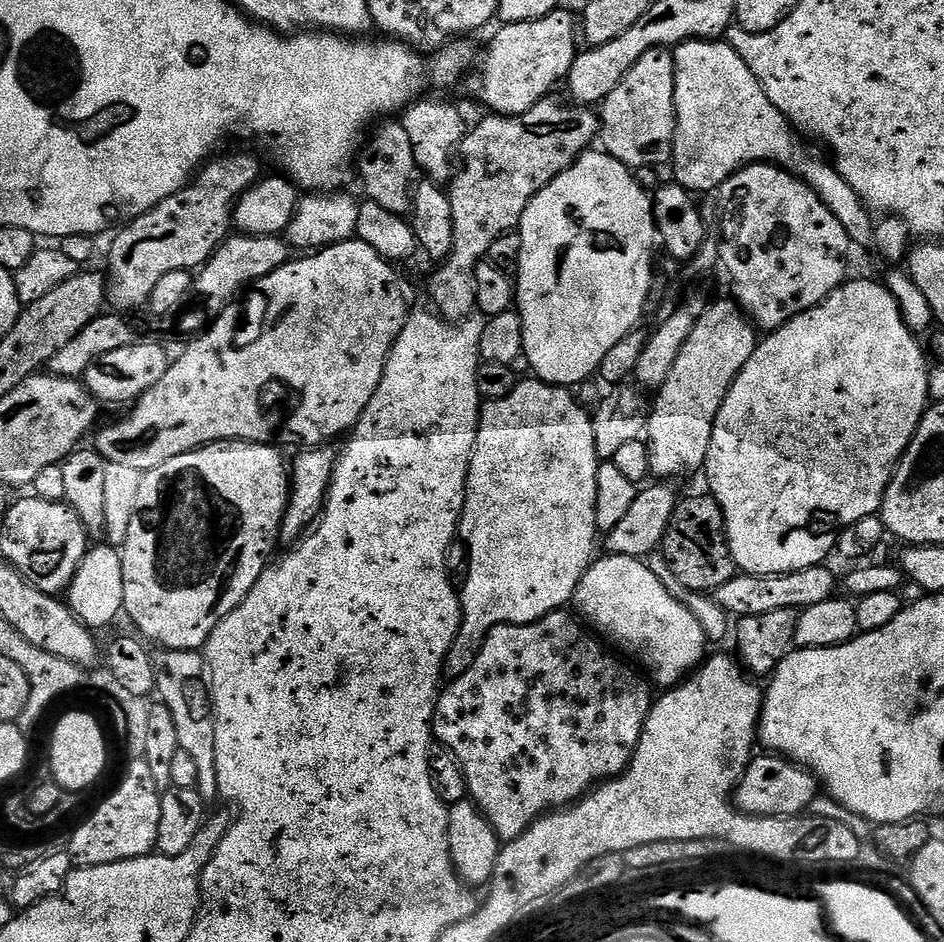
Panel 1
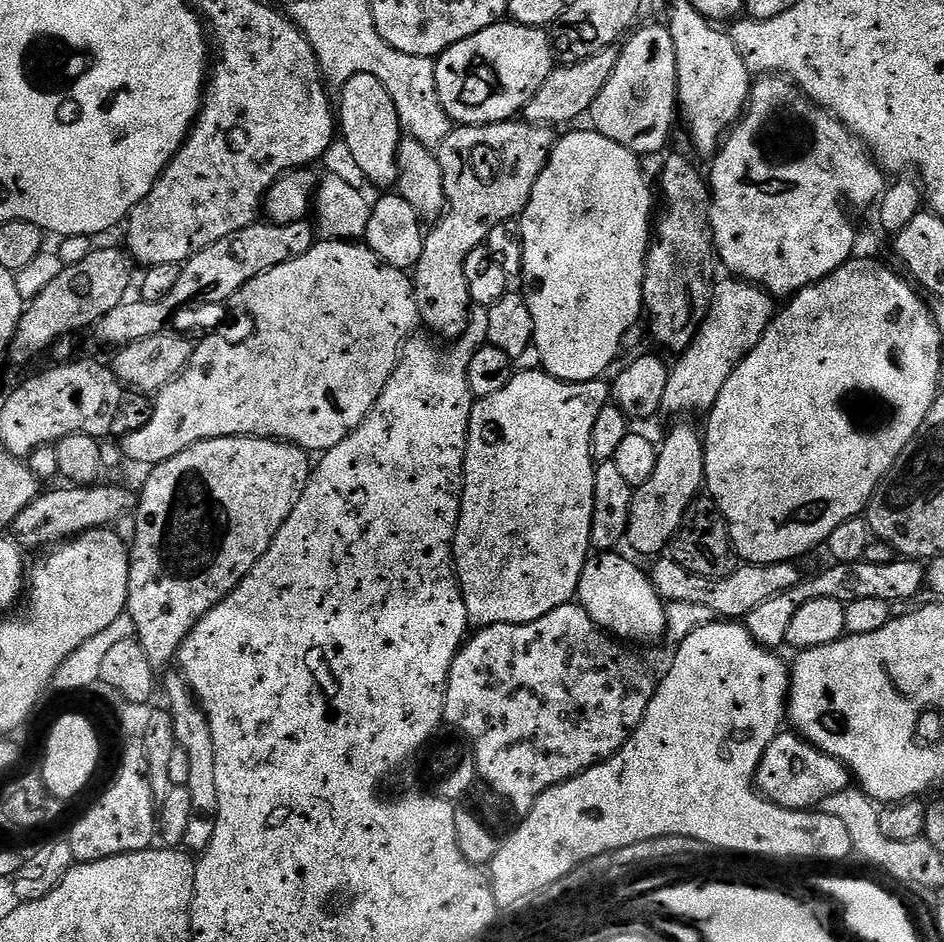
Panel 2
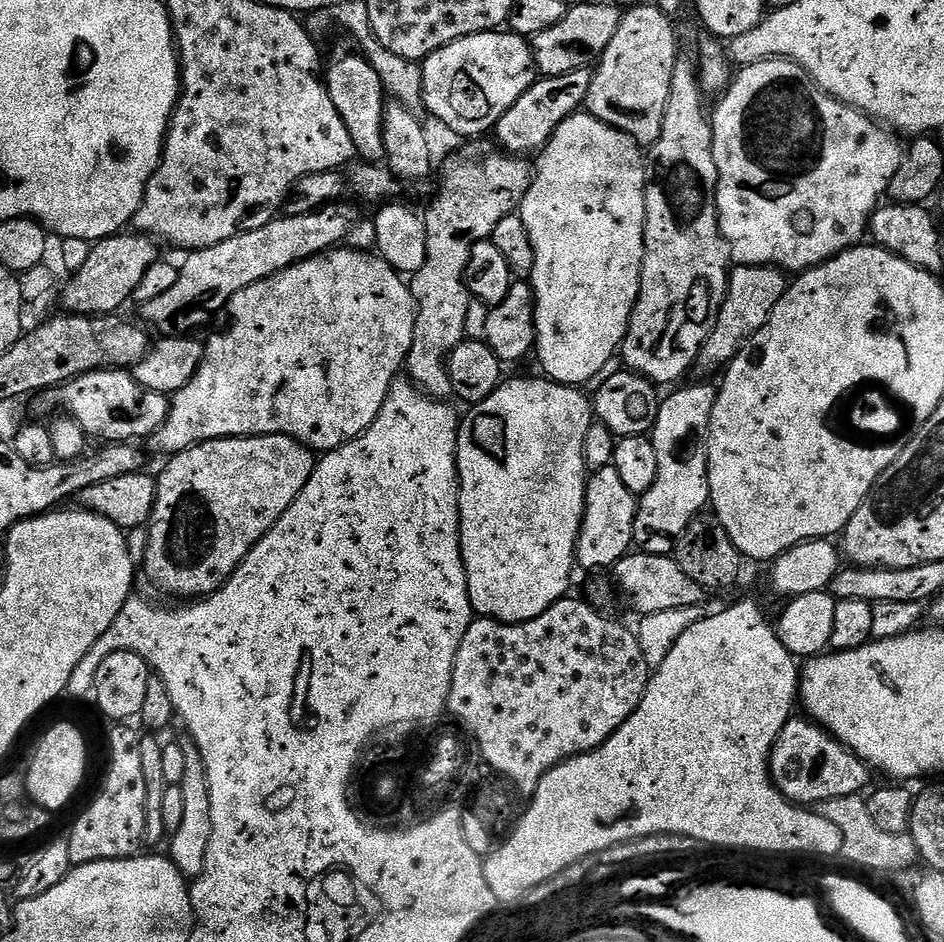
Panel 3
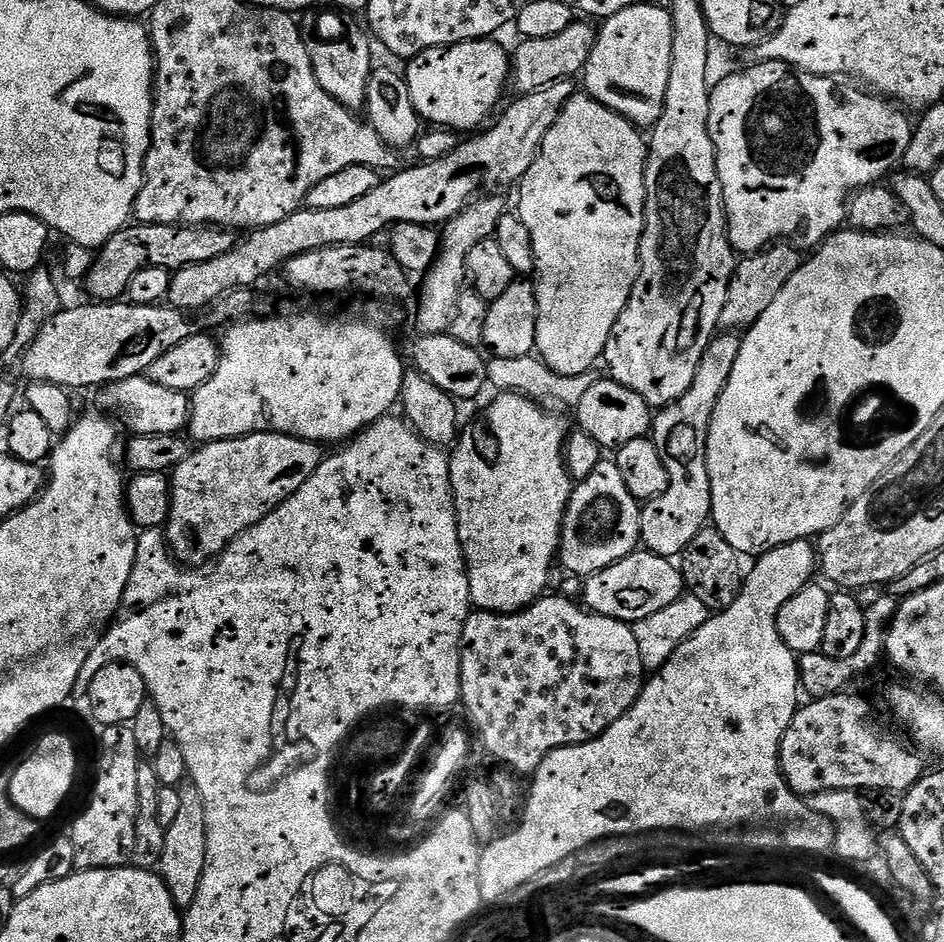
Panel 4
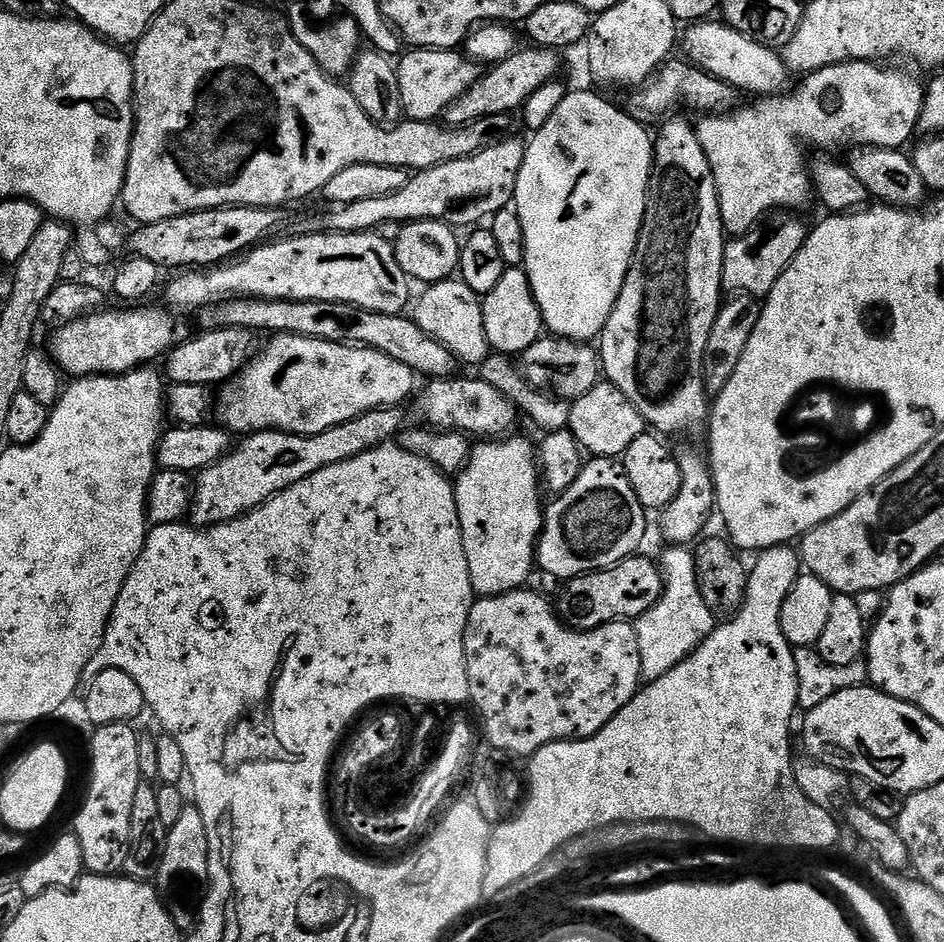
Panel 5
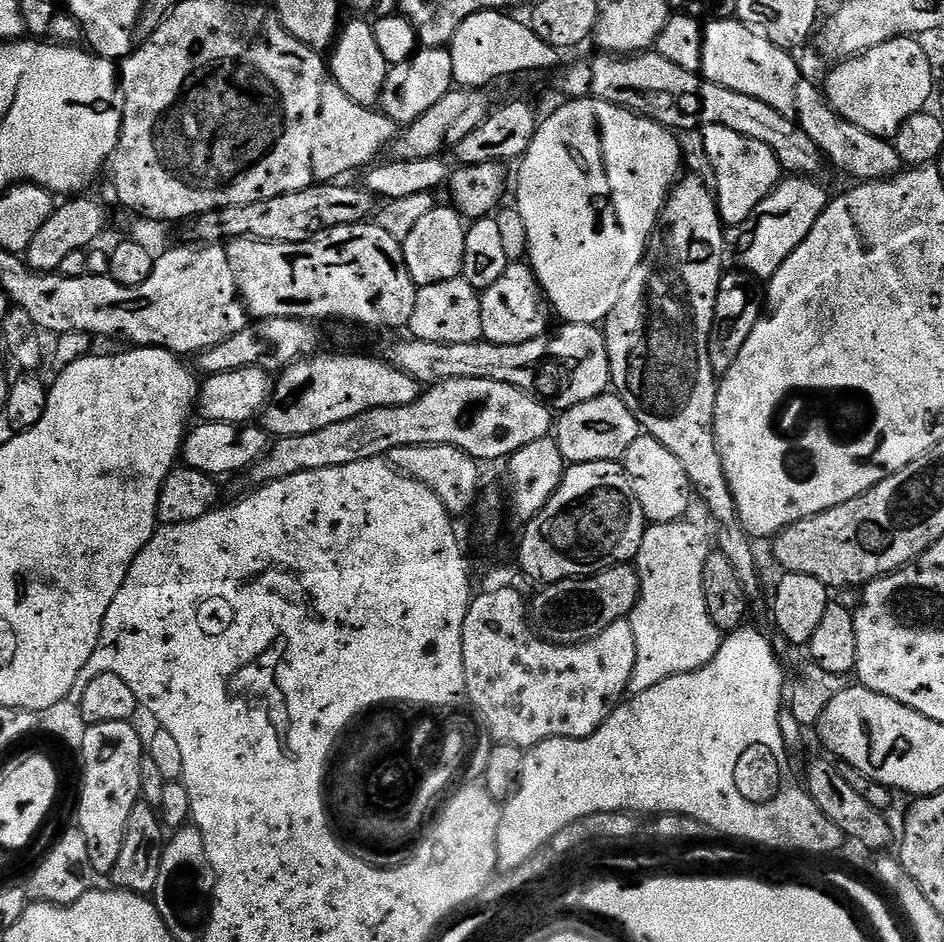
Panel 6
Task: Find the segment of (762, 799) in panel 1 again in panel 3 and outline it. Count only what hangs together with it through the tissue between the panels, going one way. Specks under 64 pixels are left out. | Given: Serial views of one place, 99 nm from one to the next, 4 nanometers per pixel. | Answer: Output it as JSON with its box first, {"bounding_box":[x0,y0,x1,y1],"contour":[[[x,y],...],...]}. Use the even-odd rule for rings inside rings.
{"bounding_box":[770,718,870,806],"contour":[[[808,718],[803,719],[788,720],[782,734],[778,734],[775,746],[770,749],[770,775],[772,781],[776,783],[776,788],[797,806],[815,806],[830,799],[861,795],[864,792],[863,788],[868,784],[870,775],[868,765],[859,760],[841,740],[828,735],[819,724]]]}

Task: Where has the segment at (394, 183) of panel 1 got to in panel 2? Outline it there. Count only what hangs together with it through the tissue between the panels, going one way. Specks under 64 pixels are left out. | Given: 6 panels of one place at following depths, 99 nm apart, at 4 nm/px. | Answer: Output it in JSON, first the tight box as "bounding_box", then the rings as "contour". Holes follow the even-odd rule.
{"bounding_box":[338,72,402,189],"contour":[[[354,72],[344,87],[339,89],[338,132],[356,163],[356,168],[372,184],[391,189],[398,178],[398,146],[402,129],[394,98],[386,94],[386,86],[369,72]]]}

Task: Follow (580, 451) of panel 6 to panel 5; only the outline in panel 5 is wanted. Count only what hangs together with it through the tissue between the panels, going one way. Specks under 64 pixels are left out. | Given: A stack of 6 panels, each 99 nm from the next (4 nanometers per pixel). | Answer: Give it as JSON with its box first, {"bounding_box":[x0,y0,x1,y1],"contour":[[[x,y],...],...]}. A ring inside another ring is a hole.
{"bounding_box":[567,382,646,458],"contour":[[[601,382],[595,384],[582,398],[578,398],[571,405],[567,427],[580,443],[581,449],[593,457],[606,456],[609,458],[623,457],[624,451],[634,442],[634,438],[645,435],[646,425],[642,414],[614,385]]]}

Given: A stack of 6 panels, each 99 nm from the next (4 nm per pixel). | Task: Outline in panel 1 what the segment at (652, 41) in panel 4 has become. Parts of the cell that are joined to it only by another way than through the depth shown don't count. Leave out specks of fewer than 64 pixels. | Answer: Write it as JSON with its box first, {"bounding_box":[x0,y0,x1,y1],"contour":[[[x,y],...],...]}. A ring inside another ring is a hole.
{"bounding_box":[598,48,675,170],"contour":[[[655,48],[634,62],[630,74],[599,105],[598,136],[604,139],[603,151],[627,168],[639,170],[671,161],[675,133],[674,58],[669,49]]]}

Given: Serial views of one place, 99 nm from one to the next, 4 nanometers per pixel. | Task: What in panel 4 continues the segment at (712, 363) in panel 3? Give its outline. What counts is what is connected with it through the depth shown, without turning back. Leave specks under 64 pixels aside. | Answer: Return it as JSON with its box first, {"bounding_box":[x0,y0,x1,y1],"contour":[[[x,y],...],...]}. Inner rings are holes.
{"bounding_box":[720,242,802,329],"contour":[[[777,242],[765,248],[763,252],[745,255],[737,263],[736,271],[732,274],[728,301],[720,319],[720,323],[725,329],[747,329],[755,324],[760,316],[766,314],[766,310],[770,310],[770,302],[774,302],[774,298],[778,298],[782,286],[786,286],[786,282],[790,282],[790,278],[802,263],[802,256],[799,256],[788,244],[791,243]]]}

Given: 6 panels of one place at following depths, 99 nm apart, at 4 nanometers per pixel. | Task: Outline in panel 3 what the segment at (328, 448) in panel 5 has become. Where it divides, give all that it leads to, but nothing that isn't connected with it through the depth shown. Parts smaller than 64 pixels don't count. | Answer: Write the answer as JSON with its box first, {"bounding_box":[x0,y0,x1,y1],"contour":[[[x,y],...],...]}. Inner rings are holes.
{"bounding_box":[146,436,317,602],"contour":[[[234,436],[231,440],[207,440],[204,444],[195,444],[193,448],[187,448],[185,452],[177,452],[172,460],[164,468],[164,473],[159,473],[156,481],[156,502],[152,511],[152,519],[146,525],[148,544],[148,580],[160,592],[168,596],[181,596],[184,602],[192,602],[197,598],[211,596],[235,574],[236,567],[244,562],[246,554],[250,554],[252,547],[258,543],[264,535],[286,514],[286,510],[302,494],[310,474],[316,468],[317,457],[313,449],[304,447],[298,440],[292,440],[288,436]]]}

